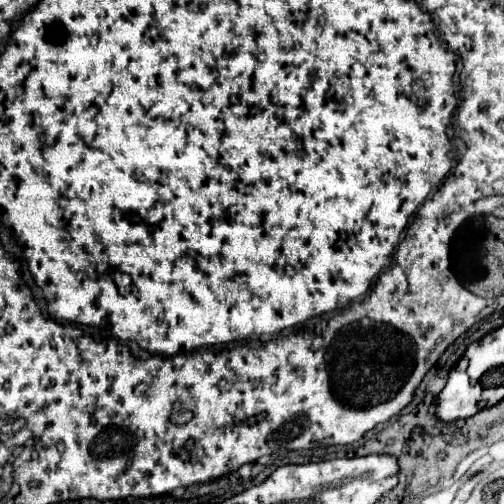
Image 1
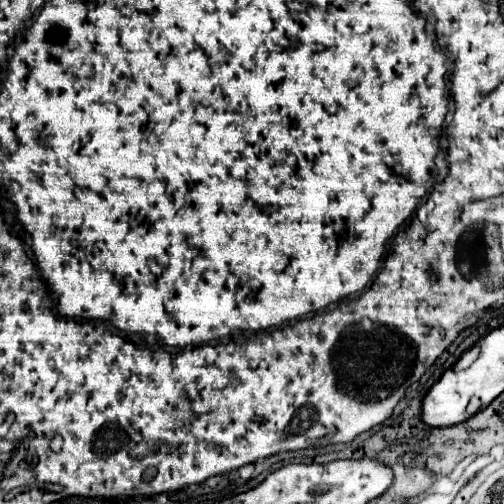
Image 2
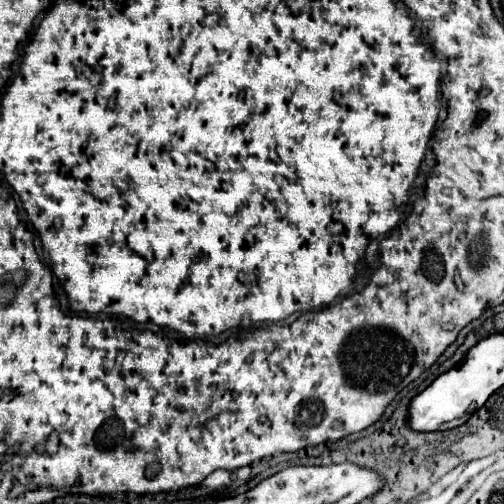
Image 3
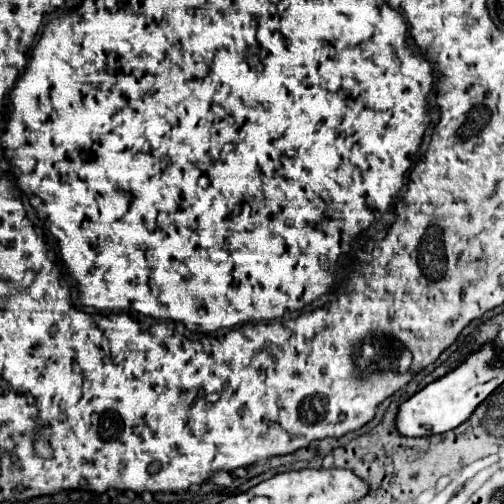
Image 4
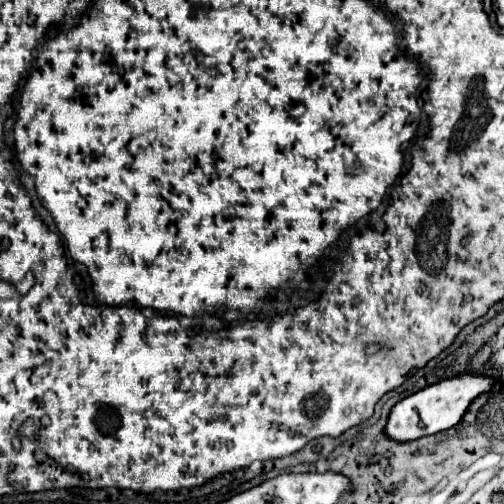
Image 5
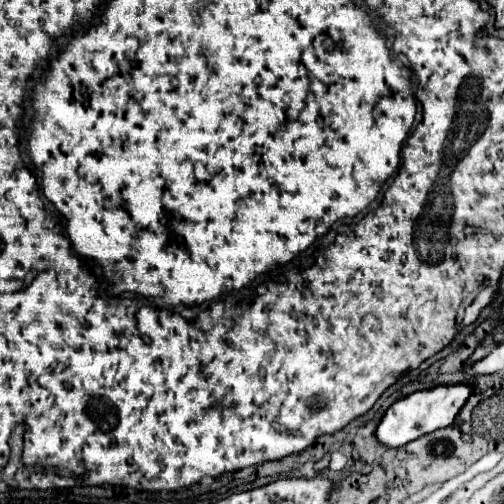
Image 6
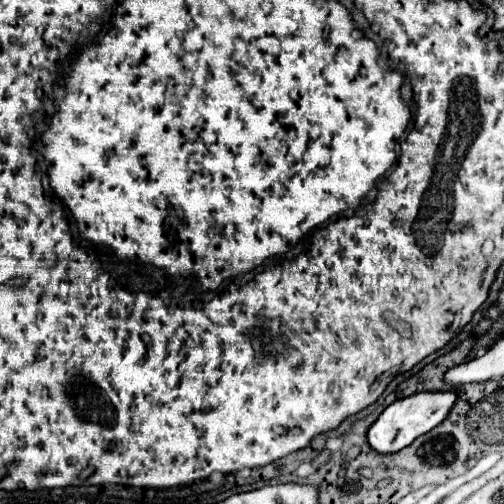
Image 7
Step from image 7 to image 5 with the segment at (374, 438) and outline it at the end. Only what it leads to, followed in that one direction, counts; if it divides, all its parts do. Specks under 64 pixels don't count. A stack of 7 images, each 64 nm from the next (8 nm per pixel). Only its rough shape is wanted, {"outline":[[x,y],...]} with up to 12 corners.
{"outline":[[454,376],[400,400],[384,434],[410,442],[460,422],[494,380]]}

